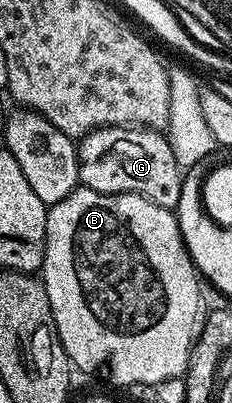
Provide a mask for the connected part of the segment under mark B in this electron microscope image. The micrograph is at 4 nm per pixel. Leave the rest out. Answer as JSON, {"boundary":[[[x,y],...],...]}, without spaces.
{"boundary":[[[78,187],[61,202],[48,206],[47,239],[45,240],[45,258],[39,270],[39,276],[45,282],[47,299],[51,303],[51,311],[55,319],[55,327],[59,339],[63,343],[65,353],[74,366],[77,365],[85,373],[98,373],[117,385],[148,385],[154,387],[163,383],[163,379],[175,379],[185,376],[185,368],[189,365],[189,356],[201,327],[205,323],[206,310],[201,310],[201,281],[199,270],[189,256],[185,245],[185,236],[181,234],[181,221],[172,209],[159,207],[159,203],[151,203],[138,193],[100,193],[84,187]]]}

